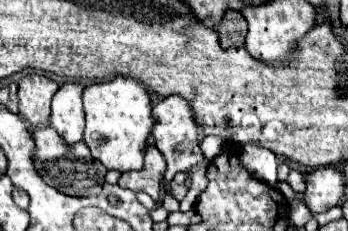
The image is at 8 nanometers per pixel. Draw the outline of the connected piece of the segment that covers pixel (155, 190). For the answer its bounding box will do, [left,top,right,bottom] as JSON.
[118,145,166,201]

